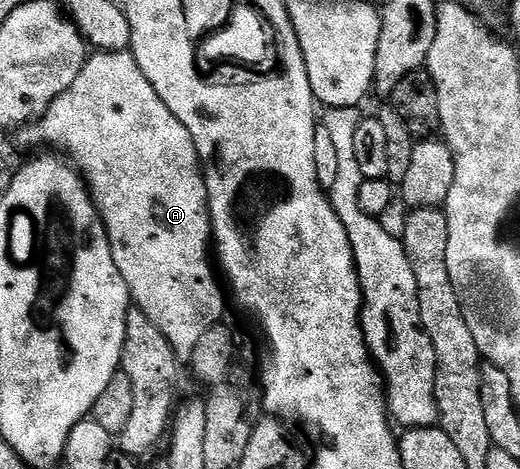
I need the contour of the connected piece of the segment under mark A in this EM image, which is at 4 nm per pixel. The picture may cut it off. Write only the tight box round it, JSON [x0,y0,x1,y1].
[19,52,224,363]

